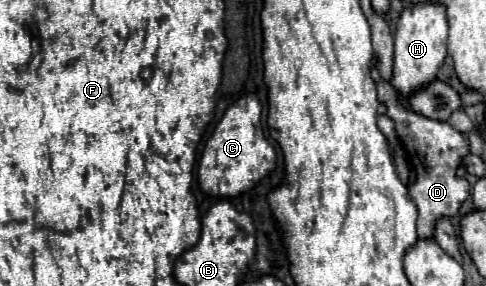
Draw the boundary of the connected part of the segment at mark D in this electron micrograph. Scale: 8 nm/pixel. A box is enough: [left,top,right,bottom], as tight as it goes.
[372,68,470,238]

